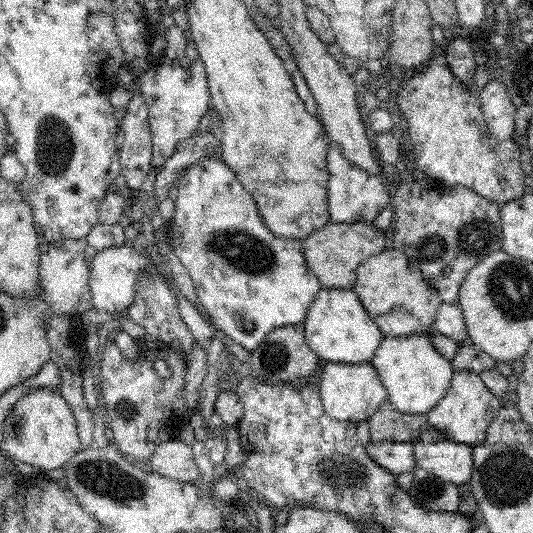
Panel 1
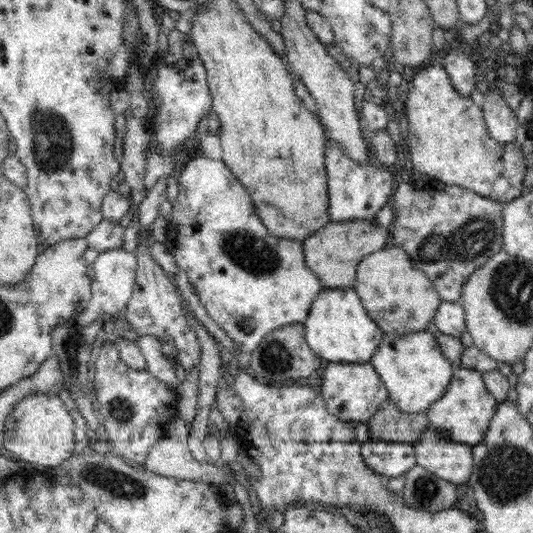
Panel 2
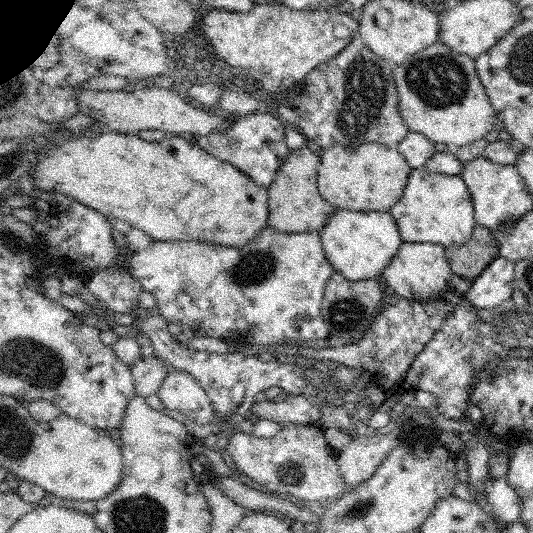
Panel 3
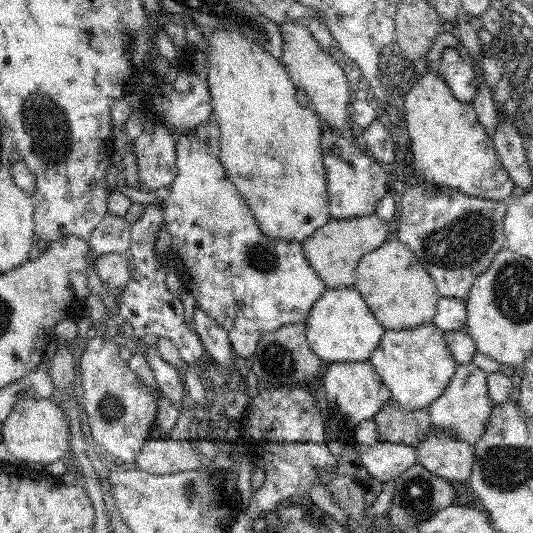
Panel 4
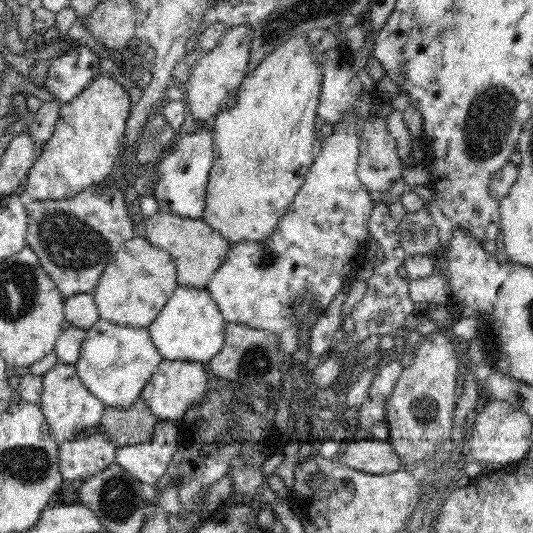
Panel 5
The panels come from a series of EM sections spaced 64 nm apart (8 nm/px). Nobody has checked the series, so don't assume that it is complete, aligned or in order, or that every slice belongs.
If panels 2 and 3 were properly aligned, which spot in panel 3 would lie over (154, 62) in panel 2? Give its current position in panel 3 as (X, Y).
(35, 235)

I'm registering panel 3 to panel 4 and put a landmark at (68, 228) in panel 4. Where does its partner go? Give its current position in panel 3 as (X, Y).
(117, 403)

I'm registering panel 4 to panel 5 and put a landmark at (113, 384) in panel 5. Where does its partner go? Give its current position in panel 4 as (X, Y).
(419, 384)

